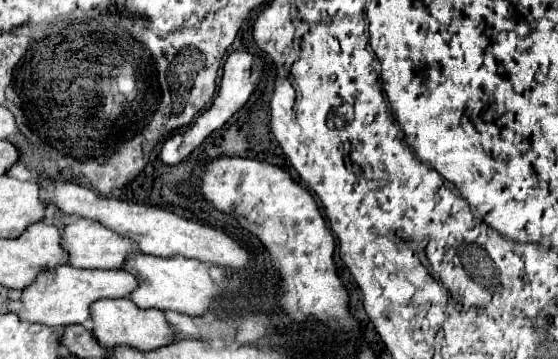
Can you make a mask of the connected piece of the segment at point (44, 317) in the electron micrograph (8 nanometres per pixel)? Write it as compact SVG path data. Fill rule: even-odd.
M70 264L56 266L56 270L44 270L36 276L36 280L22 290L20 302L22 310L18 312L20 320L24 322L40 322L46 326L68 326L68 324L88 324L90 322L90 304L102 298L124 298L130 296L130 292L136 288L136 278L124 270L80 270Z

